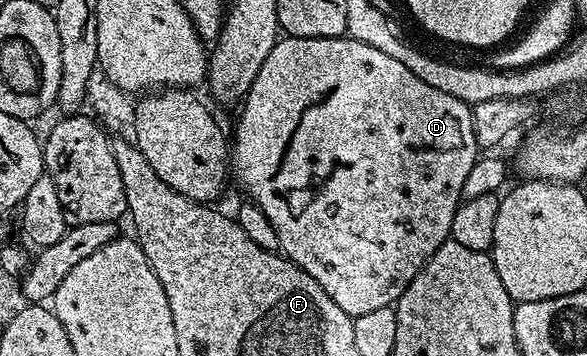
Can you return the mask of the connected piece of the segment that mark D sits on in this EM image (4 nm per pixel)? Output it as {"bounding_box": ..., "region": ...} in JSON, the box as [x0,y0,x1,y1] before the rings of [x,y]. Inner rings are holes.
{"bounding_box":[232,35,480,318],"region":[[[343,35],[283,36],[274,44],[272,51],[268,51],[268,59],[264,59],[264,67],[260,67],[256,79],[252,79],[252,87],[246,92],[240,108],[242,118],[234,129],[234,137],[232,133],[232,177],[246,188],[245,196],[258,204],[264,215],[268,215],[268,223],[272,223],[272,231],[276,231],[278,249],[304,271],[308,271],[308,275],[312,275],[312,279],[316,279],[324,291],[328,291],[328,299],[332,299],[332,303],[339,305],[352,318],[397,303],[426,260],[449,238],[452,215],[456,215],[463,200],[464,179],[468,179],[468,171],[472,171],[480,159],[472,106],[456,99],[456,95],[428,87],[428,83],[412,75],[412,71],[408,71],[400,59],[392,59],[392,55],[376,51],[369,40]]]}

